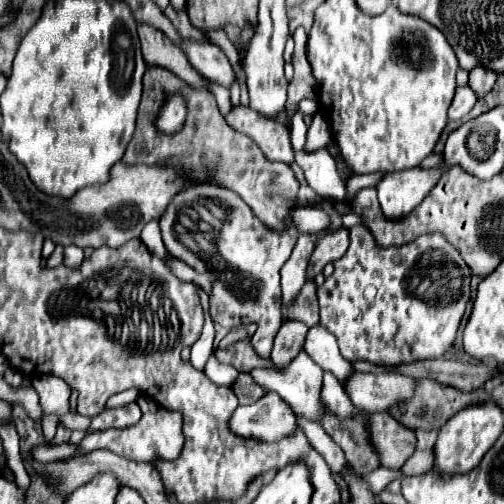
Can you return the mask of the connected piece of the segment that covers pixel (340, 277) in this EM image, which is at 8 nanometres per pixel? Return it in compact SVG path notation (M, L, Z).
M363 224L349 228L349 250L335 264L333 276L317 290L321 326L325 326L339 344L345 360L367 360L371 364L401 364L425 358L441 358L453 344L465 306L471 298L471 270L459 252L441 236L425 234L403 246L383 248Z

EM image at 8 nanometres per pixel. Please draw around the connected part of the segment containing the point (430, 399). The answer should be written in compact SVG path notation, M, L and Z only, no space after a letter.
M417 380L417 388L413 392L413 398L397 402L389 408L391 414L396 420L401 421L406 427L414 429L417 438L416 449L424 450L432 448L437 440L439 428L459 410L471 406L471 404L481 404L487 400L485 390L481 392L457 392L457 388L445 388L441 384L437 384L435 380Z

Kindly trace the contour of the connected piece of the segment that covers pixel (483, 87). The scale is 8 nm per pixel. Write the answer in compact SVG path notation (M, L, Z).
M481 64L469 70L469 86L473 88L473 92L477 92L479 98L483 98L493 88L495 80L497 74L491 68L481 68Z

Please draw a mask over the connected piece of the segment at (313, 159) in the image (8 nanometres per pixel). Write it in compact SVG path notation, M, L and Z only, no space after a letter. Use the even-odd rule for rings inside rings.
M299 150L295 162L303 168L309 186L319 196L335 196L339 202L353 202L355 194L347 192L347 186L335 168L335 160L327 150L313 152L313 156Z

